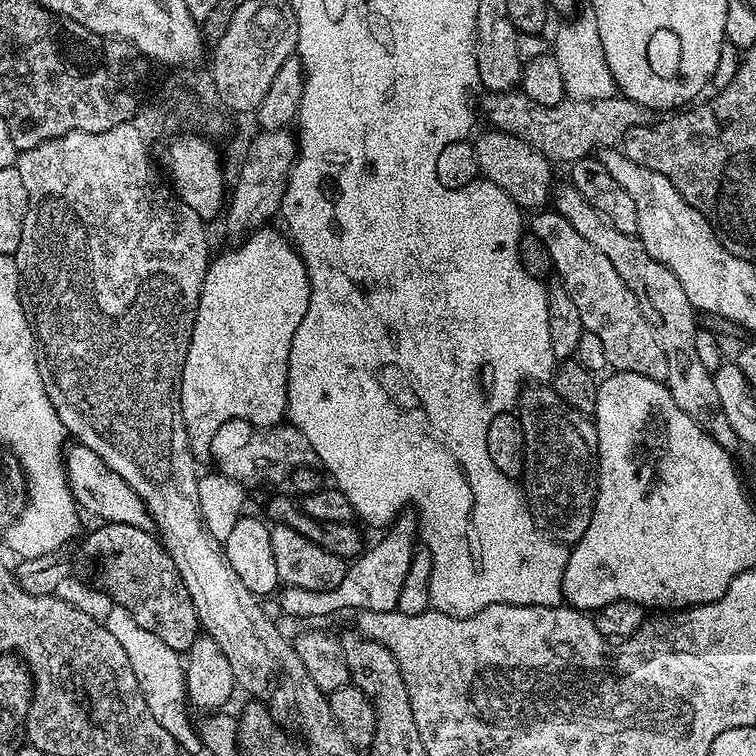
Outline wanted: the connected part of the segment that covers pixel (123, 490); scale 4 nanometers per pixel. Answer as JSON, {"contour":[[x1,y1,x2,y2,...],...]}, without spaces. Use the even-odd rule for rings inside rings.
{"contour":[[79,442,73,443,73,448,67,449,64,456,64,469,68,471,68,485,72,490,72,496,75,498,77,505,85,513,97,516,97,521,105,524,121,524,122,526,138,526,142,530,152,532,154,525,152,516,146,510,142,498,134,494,134,490,126,482,126,478,118,478,90,446]]}

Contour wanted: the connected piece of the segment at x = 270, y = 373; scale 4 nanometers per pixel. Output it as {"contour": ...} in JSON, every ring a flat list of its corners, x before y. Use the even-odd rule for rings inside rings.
{"contour":[[265,226,251,233,245,244,222,253,217,260,215,257,209,263,208,273,202,282,180,387,188,444,192,447,192,455,197,458,211,453,214,434,229,422,249,420,256,424,252,426,264,430,279,425,285,419,290,342,294,342,294,330,298,330,298,322,306,318,306,306,310,306,310,278,304,259,290,243,289,237,280,232,275,232,272,226]]}

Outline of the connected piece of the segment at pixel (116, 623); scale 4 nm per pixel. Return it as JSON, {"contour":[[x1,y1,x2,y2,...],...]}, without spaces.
{"contour":[[119,606,109,607,108,617,103,617,103,624,118,638,122,650,126,650,126,658,130,658,130,666,134,670,134,678,138,678,138,686,146,698,146,706,150,706,150,714,158,718,158,723,174,738,185,753,205,751,200,741,200,733,194,720,188,717,190,699,188,688,184,685,184,660,181,653,170,650,158,634,150,634,150,630,142,630,138,622,125,608]]}

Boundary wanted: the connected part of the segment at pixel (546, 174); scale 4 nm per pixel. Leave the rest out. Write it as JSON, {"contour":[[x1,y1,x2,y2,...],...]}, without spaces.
{"contour":[[487,130,474,140,480,176,494,182,515,202,521,210,540,210,545,207,544,202,551,199,554,179,552,180,551,161,548,161,534,146,522,142,522,138,514,138,510,134,499,130]]}

